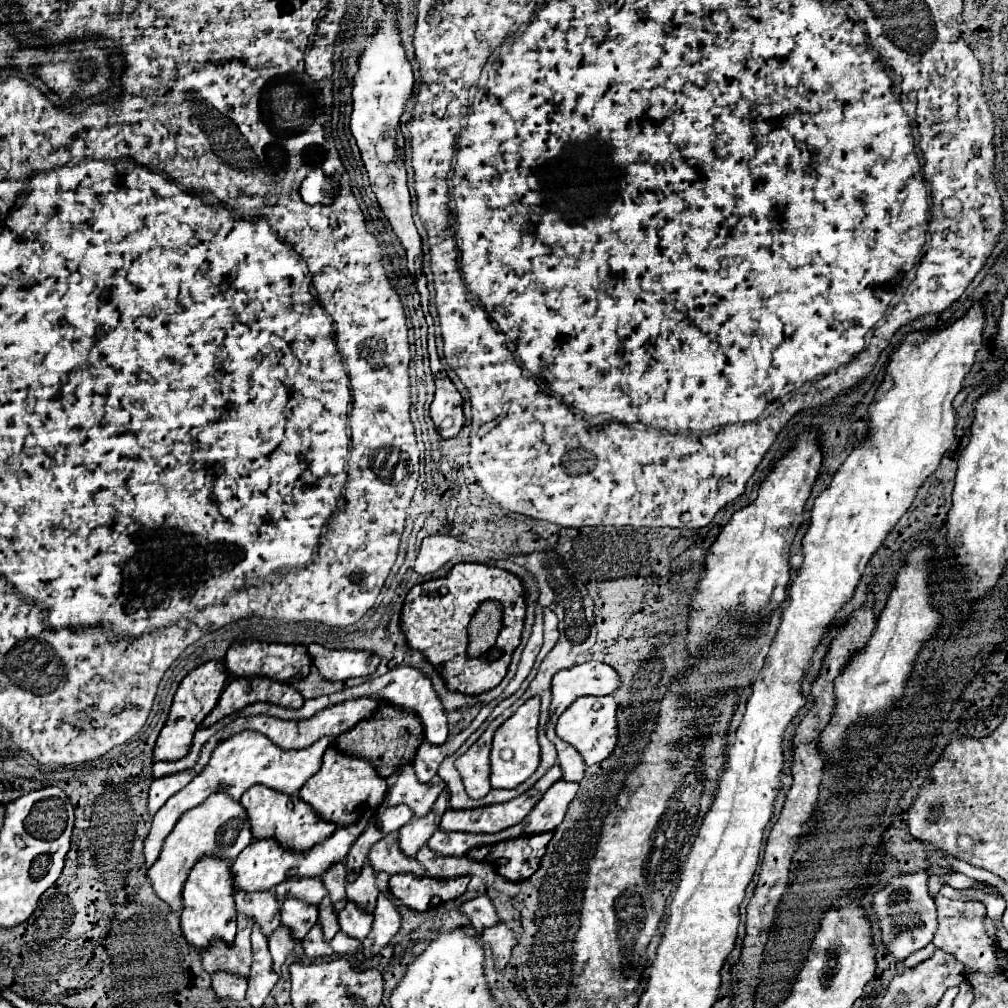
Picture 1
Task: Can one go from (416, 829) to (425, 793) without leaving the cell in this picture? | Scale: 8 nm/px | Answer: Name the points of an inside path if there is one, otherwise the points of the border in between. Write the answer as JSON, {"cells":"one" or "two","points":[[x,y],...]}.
{"cells":"two","points":[[414,817],[422,818],[426,816],[431,811],[439,794],[443,790],[447,790]]}

